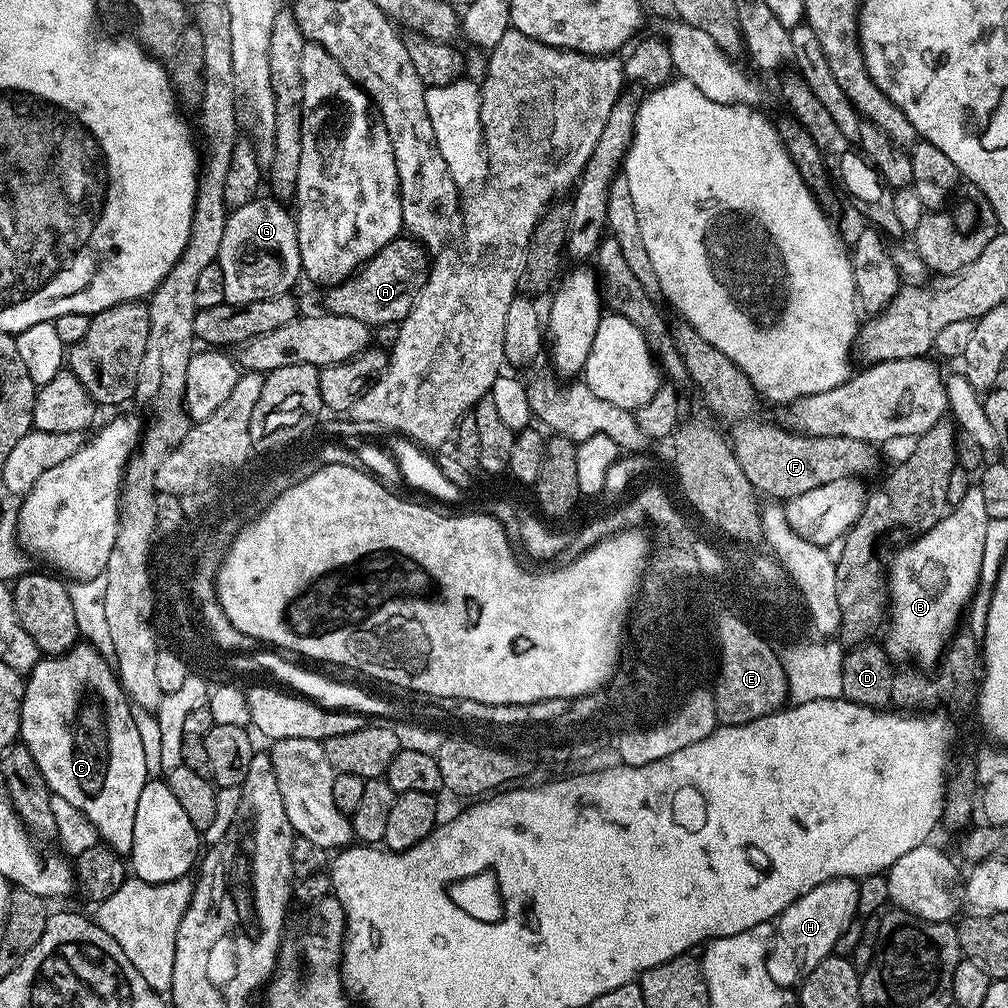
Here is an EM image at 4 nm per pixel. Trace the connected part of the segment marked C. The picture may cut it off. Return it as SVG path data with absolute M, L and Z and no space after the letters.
M77 642L60 656L38 661L26 676L20 740L34 754L52 794L78 806L108 847L131 853L138 798L150 779L149 753L136 733L129 694L110 660L89 643Z

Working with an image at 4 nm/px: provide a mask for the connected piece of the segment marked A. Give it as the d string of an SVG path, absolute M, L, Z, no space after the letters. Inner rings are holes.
M401 234L391 240L378 254L370 257L358 271L349 276L342 284L333 284L327 289L328 297L324 308L334 314L358 318L358 322L399 325L410 314L416 295L426 286L430 271L429 249L419 240L413 240Z

